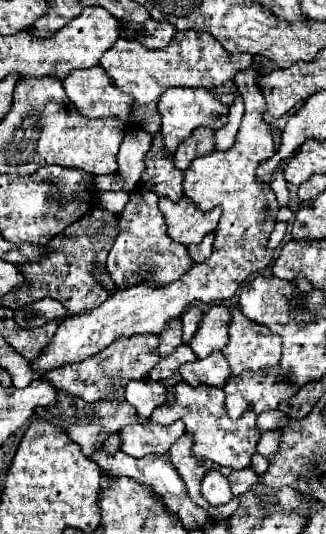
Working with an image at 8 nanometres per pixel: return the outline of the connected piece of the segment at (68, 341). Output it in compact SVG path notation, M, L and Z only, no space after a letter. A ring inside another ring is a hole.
M257 66L237 72L235 86L243 96L245 114L235 144L227 152L211 152L207 156L199 156L191 162L183 174L183 194L201 210L208 211L215 206L223 208L223 216L215 230L215 244L213 254L201 262L193 264L179 280L165 284L165 286L151 286L139 284L139 288L117 290L113 292L101 306L87 310L83 314L75 314L65 318L59 324L57 334L53 336L47 352L39 356L33 364L37 372L47 372L51 368L59 368L63 364L79 362L99 354L111 342L121 336L133 334L159 334L171 318L183 314L183 310L193 302L221 302L233 298L241 282L245 282L253 272L261 272L269 266L271 258L275 256L273 250L267 248L269 234L277 222L277 200L269 186L261 186L255 180L257 166L273 156L275 144L271 136L269 124L263 122L263 114L267 110L263 92L257 84Z

